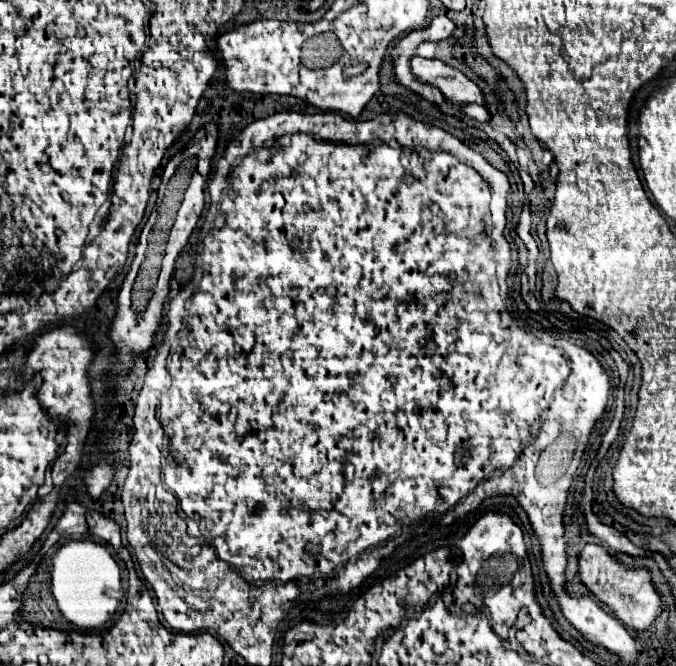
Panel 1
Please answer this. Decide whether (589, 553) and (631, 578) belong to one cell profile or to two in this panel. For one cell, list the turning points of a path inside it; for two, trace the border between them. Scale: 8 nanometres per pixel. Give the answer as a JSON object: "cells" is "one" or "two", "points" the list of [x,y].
{"cells":"one","points":[[608,565]]}

